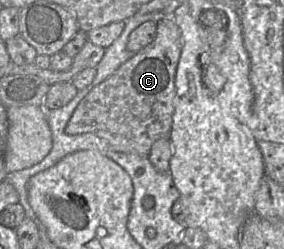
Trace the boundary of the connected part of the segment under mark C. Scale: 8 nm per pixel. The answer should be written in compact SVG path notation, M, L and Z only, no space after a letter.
M172 17L157 22L155 39L122 64L111 76L95 86L78 104L69 119L65 133L92 133L105 140L115 151L147 157L152 144L170 134L175 112L175 75L182 49L181 31Z

